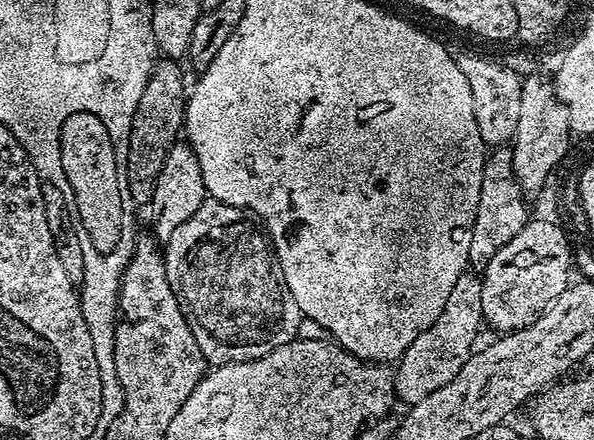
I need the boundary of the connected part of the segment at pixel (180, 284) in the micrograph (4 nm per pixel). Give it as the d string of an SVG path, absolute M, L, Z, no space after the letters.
M205 196L198 211L194 211L186 223L178 223L178 227L174 227L174 235L170 235L162 252L168 271L168 285L178 299L178 307L205 362L217 366L257 361L270 351L297 340L296 332L302 320L300 308L298 303L294 303L294 295L290 295L290 287L284 285L280 276L272 238L260 216L253 210L234 207Z

